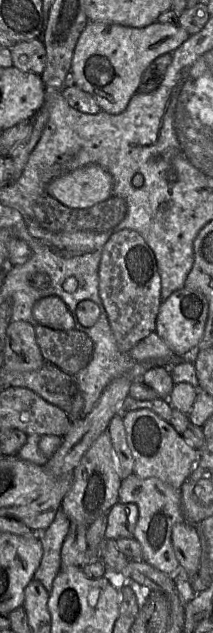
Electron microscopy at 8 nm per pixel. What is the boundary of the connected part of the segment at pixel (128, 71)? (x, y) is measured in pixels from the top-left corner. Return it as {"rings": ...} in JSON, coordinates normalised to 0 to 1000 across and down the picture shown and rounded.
{"rings":[[[418,33],[366,62],[338,95],[352,134],[423,147],[484,175],[559,180],[653,144],[667,118],[704,100],[770,84],[812,84],[887,57],[845,38],[732,33],[681,43],[606,43]]]}

